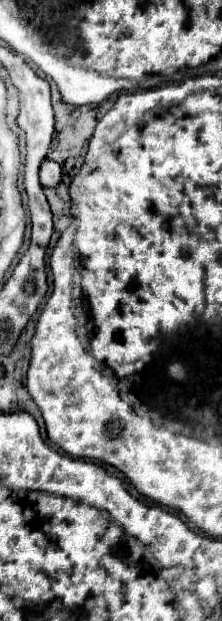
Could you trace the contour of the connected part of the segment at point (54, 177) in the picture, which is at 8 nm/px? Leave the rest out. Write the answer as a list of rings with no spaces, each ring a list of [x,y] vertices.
[[[43,159],[41,167],[39,167],[39,179],[45,187],[55,187],[61,179],[61,171],[59,171],[59,165],[51,159]]]

